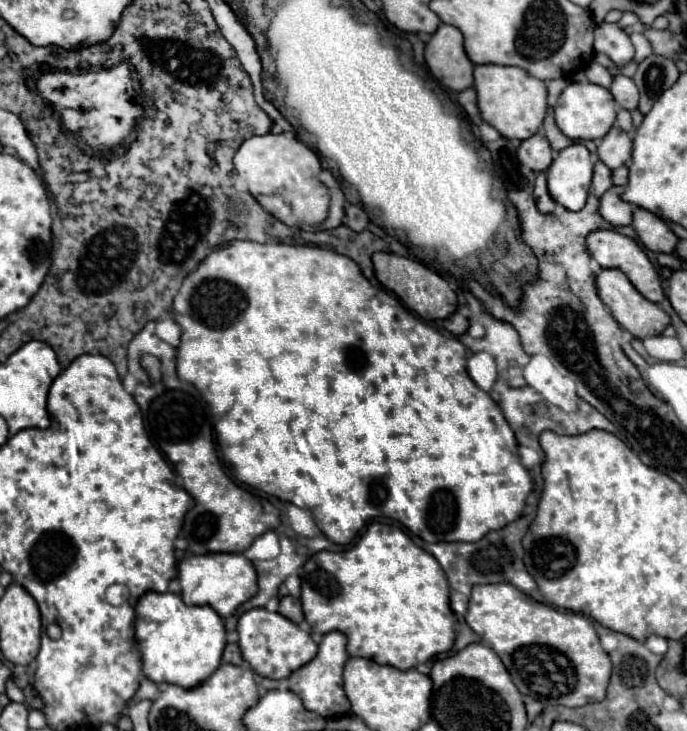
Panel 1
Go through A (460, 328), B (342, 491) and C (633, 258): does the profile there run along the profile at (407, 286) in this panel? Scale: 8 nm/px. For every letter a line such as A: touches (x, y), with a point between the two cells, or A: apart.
A: touches (449, 316)
B: touches (417, 315)
C: apart

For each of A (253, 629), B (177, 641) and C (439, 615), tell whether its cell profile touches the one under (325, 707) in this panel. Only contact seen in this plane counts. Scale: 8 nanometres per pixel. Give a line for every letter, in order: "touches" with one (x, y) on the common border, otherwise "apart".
A: touches (307, 662)
B: apart
C: touches (343, 635)

